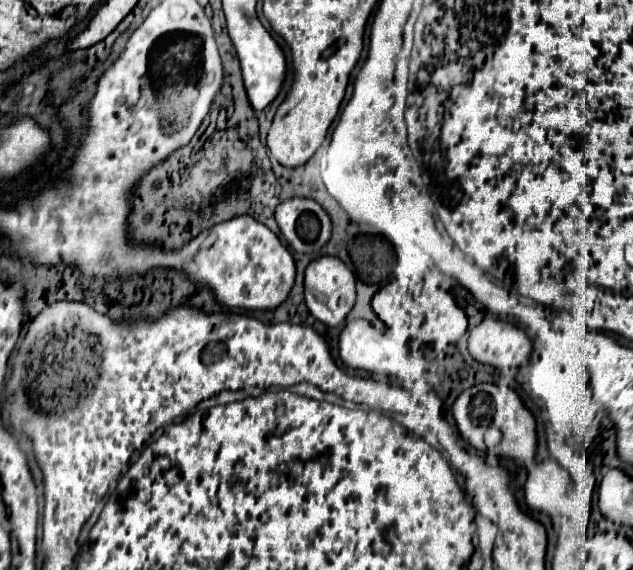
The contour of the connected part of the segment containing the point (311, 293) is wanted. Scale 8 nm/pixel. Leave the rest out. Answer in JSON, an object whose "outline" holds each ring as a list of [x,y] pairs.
{"outline":[[[320,256],[306,266],[304,274],[304,300],[310,314],[326,326],[338,326],[346,320],[356,298],[356,276],[336,256]]]}

